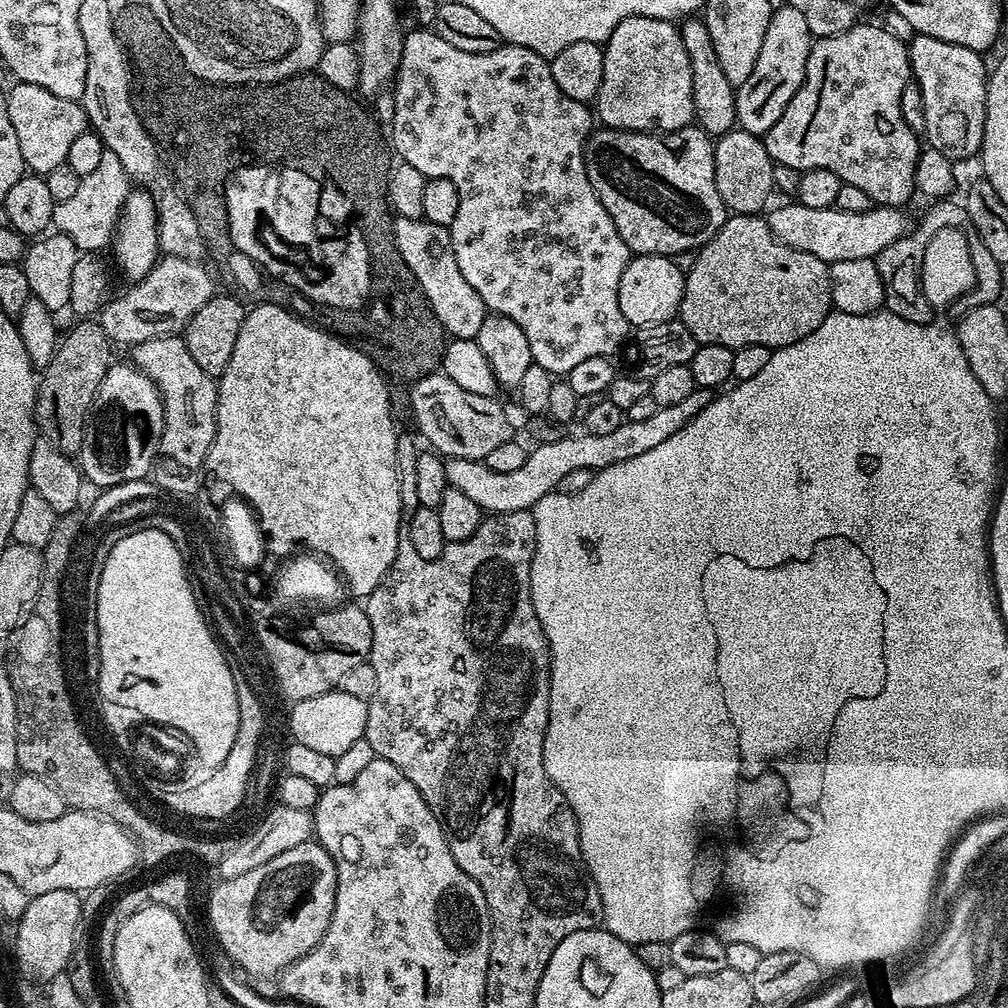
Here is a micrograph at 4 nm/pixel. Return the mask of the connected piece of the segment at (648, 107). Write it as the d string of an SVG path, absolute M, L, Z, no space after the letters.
M645 16L626 18L618 22L603 49L604 73L594 97L594 116L603 127L663 134L693 123L690 58L673 21Z

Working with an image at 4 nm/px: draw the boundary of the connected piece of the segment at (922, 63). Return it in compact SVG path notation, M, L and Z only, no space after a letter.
M913 35L908 44L908 60L912 64L914 83L920 88L924 99L925 128L927 143L946 154L953 162L968 160L981 151L984 143L984 107L988 105L989 73L984 72L984 56L973 48L961 44L951 44L938 38Z

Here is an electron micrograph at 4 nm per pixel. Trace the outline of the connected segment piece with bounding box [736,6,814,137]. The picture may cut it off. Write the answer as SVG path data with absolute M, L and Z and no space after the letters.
M777 7L773 11L766 38L762 38L758 62L754 62L754 71L750 78L746 78L746 82L736 88L736 123L743 131L763 137L770 126L782 118L786 106L790 106L790 98L794 98L802 86L813 43L814 38L810 34L810 26L806 26L803 7Z

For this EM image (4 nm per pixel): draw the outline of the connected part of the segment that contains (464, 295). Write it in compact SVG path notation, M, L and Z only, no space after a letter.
M396 218L392 222L392 233L398 254L402 254L406 266L420 284L445 333L458 340L475 340L478 330L482 330L486 309L478 290L474 290L474 286L462 278L462 270L458 270L451 231L443 224L432 224L423 218Z

